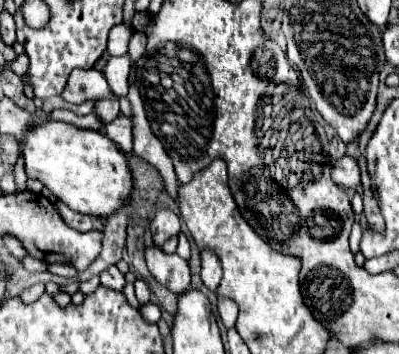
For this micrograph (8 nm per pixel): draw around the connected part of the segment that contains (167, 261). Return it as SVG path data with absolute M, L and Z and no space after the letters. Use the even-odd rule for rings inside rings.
M147 250L147 268L159 284L179 294L191 284L191 268L187 260L177 254L165 254L163 250Z

